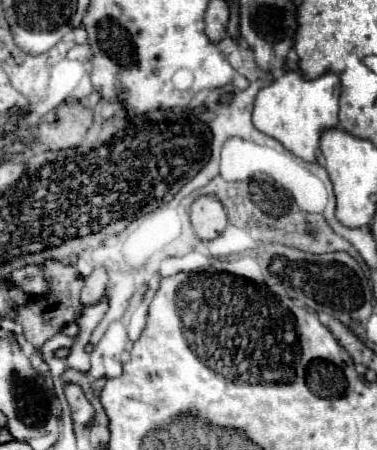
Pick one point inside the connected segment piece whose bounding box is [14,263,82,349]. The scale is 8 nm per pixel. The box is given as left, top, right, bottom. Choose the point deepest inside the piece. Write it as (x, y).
(41, 318)

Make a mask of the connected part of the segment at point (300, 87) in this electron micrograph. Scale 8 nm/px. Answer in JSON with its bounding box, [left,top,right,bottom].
[252,71,340,161]

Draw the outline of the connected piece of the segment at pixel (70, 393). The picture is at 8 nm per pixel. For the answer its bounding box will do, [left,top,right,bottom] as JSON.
[64,383,94,425]

